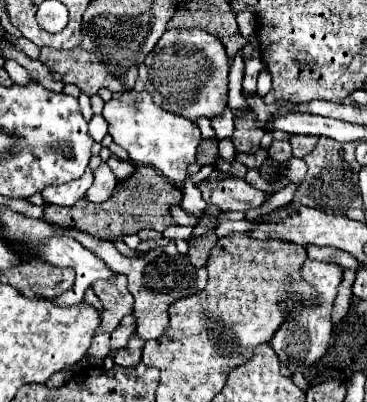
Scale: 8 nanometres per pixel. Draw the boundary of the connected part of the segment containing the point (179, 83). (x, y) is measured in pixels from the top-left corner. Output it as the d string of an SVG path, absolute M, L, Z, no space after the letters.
M198 28L166 30L144 64L148 68L146 92L154 96L156 104L166 112L176 112L178 116L194 120L194 124L198 118L212 120L224 114L228 104L230 64L224 44L220 44L216 36L208 36L208 32L200 32Z

